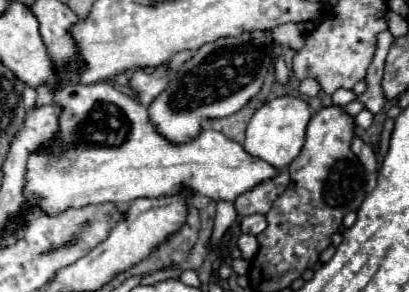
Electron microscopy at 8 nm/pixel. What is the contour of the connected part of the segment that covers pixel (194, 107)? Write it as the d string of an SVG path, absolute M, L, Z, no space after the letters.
M253 30L235 38L231 36L203 44L173 74L165 92L149 104L151 124L171 144L195 140L201 134L205 120L239 112L261 90L263 80L273 66L273 48L273 30Z

